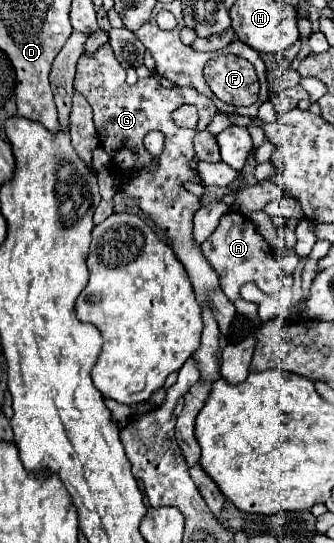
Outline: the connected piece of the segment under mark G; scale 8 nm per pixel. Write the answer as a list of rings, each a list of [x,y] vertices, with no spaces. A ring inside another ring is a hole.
[[[109,44],[99,46],[93,54],[87,54],[87,52],[81,54],[81,58],[77,62],[77,74],[75,74],[75,90],[79,94],[83,94],[85,100],[93,108],[93,122],[97,128],[99,144],[111,156],[113,164],[121,170],[121,178],[125,182],[123,192],[137,206],[141,206],[143,214],[149,216],[153,220],[153,224],[167,236],[177,260],[185,266],[185,270],[189,274],[195,298],[203,310],[203,324],[205,324],[201,344],[191,358],[197,362],[201,382],[215,382],[217,378],[221,378],[219,360],[217,360],[219,328],[217,328],[217,320],[213,316],[211,304],[209,304],[211,302],[209,296],[213,290],[221,288],[221,282],[219,282],[219,274],[205,260],[205,256],[201,252],[201,244],[197,244],[193,238],[193,216],[201,208],[201,198],[195,196],[193,192],[189,192],[183,184],[201,182],[199,174],[189,168],[189,162],[195,156],[193,134],[197,134],[197,130],[207,128],[207,124],[215,116],[217,108],[207,96],[199,94],[193,88],[163,88],[153,74],[139,80],[135,86],[127,86],[125,68],[115,60],[113,48]],[[181,104],[197,106],[197,110],[199,110],[197,128],[187,130],[187,128],[179,128],[173,122],[171,112],[175,108],[179,108]],[[151,130],[159,130],[167,138],[165,148],[163,148],[161,156],[157,158],[155,168],[151,168],[153,158],[149,156],[149,152],[143,146],[143,138]]]

